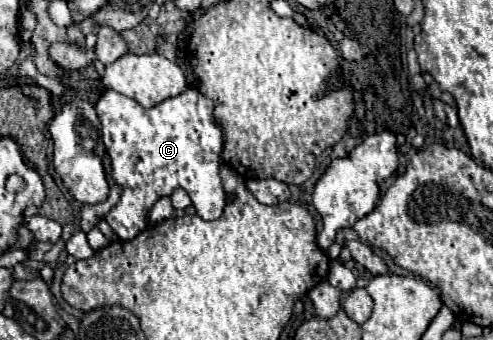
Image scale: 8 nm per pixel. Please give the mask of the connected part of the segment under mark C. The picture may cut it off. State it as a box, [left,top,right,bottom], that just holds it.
[97,88,227,240]

